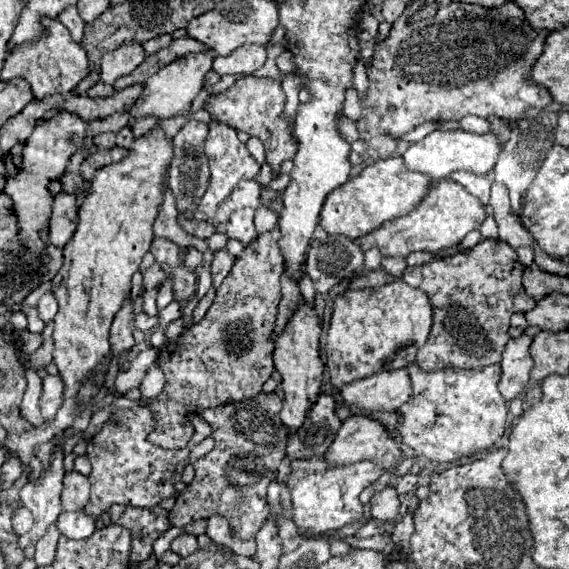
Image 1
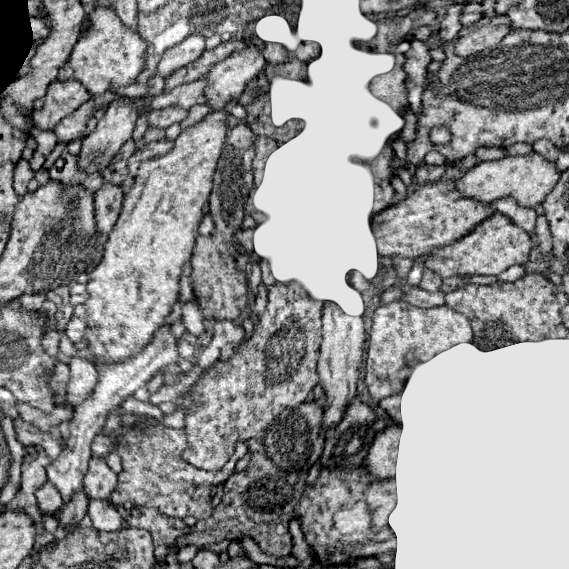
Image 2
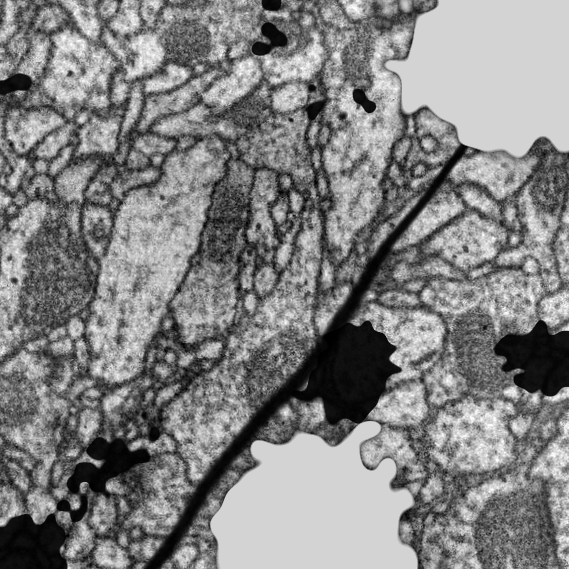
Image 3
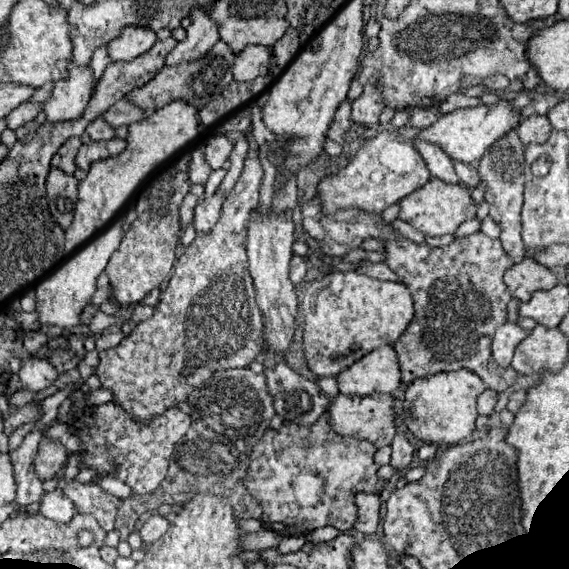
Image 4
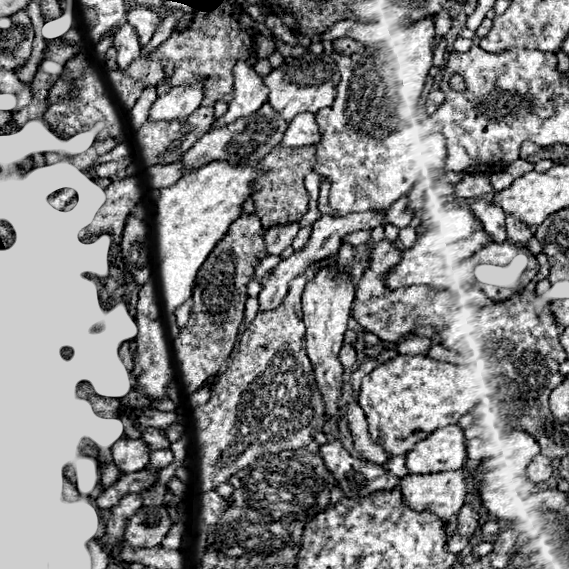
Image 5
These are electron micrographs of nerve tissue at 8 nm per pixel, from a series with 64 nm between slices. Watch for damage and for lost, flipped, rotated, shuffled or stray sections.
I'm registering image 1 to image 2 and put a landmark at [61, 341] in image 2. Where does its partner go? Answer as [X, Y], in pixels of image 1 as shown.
[38, 360]

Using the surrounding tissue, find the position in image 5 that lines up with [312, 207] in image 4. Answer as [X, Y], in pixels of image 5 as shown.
[369, 291]

